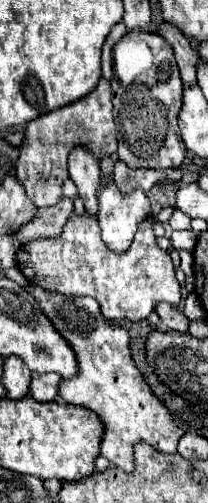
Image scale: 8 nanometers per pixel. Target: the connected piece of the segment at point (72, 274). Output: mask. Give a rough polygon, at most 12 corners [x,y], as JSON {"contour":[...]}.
{"contour":[[72,213],[54,239],[18,251],[34,285],[94,297],[108,321],[180,303],[168,251],[146,217],[110,251],[98,221]]}

